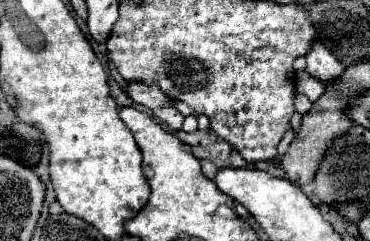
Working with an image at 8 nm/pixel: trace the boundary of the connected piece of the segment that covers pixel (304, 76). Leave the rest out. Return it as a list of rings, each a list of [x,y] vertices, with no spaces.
[[[302,71],[296,79],[296,91],[304,93],[314,103],[324,93],[324,85],[318,85],[316,77],[310,77],[306,71]]]

